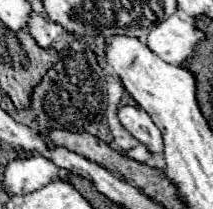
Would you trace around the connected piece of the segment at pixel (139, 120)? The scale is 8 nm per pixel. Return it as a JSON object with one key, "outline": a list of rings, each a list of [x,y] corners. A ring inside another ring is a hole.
{"outline":[[[123,105],[119,109],[119,121],[133,137],[137,137],[143,145],[147,145],[149,151],[153,151],[155,155],[163,153],[161,131],[157,129],[157,125],[153,123],[153,119],[149,117],[147,111],[143,111],[141,107]]]}

